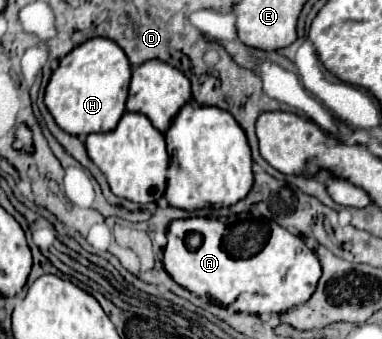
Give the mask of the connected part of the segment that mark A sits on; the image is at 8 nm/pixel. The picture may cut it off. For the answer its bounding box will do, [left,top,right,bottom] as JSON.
[163,213,321,313]

